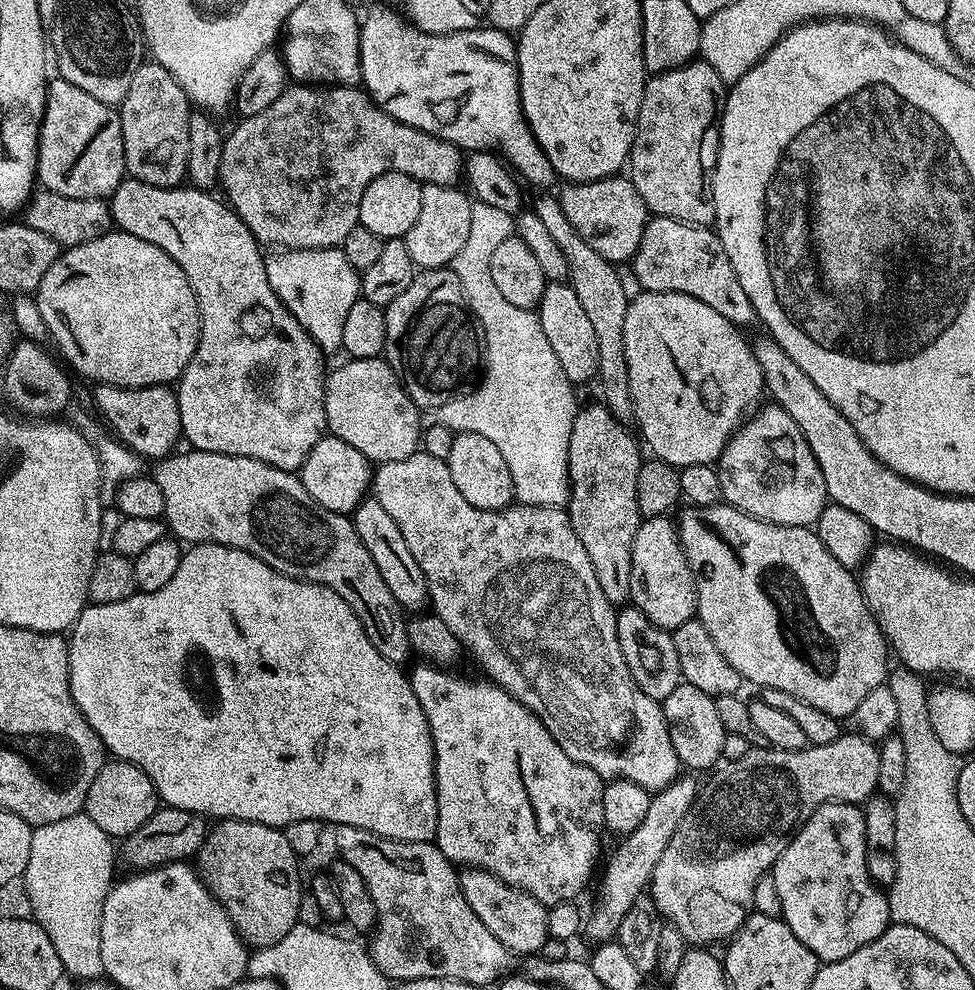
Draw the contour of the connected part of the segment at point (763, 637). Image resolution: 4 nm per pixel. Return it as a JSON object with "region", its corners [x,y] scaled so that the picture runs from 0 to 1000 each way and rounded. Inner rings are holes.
{"region":[[[742,507],[727,513],[706,511],[703,514],[697,525],[695,521],[695,536],[697,551],[702,553],[702,559],[710,573],[710,583],[714,586],[714,622],[722,629],[724,636],[728,636],[728,644],[732,644],[732,653],[741,657],[741,665],[745,665],[745,669],[749,669],[749,673],[753,673],[753,677],[757,677],[757,681],[766,690],[768,687],[771,691],[779,691],[781,696],[806,697],[806,701],[814,701],[814,705],[823,709],[831,709],[831,713],[843,717],[843,721],[851,721],[858,725],[873,724],[874,719],[880,714],[880,709],[884,709],[884,705],[888,705],[892,697],[908,690],[913,678],[911,648],[903,639],[903,634],[886,606],[886,597],[882,594],[881,585],[868,572],[864,572],[864,568],[859,568],[859,564],[855,564],[855,560],[851,560],[847,552],[843,552],[843,547],[832,532],[791,529]]]}

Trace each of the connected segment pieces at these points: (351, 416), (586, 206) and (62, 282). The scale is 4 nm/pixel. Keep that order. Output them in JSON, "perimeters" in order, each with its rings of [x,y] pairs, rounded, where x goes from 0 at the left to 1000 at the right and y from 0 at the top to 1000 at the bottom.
{"perimeters":[[[[375,362],[374,364],[354,363],[354,368],[349,368],[345,373],[337,375],[334,380],[332,390],[332,409],[334,410],[334,432],[337,437],[347,442],[351,442],[351,446],[359,446],[359,451],[363,451],[363,455],[367,455],[376,463],[378,467],[385,467],[387,470],[396,467],[408,467],[412,463],[421,463],[421,459],[425,459],[431,453],[431,437],[433,435],[433,427],[431,428],[432,413],[428,412],[426,406],[418,400],[418,395],[414,393],[414,389],[410,387],[410,382],[405,374],[399,370],[398,365],[393,362]]],[[[643,177],[623,178],[600,186],[583,186],[572,194],[572,201],[585,228],[597,236],[612,257],[617,257],[617,261],[633,269],[643,268],[647,264],[658,244],[667,215],[663,204],[658,204],[658,196],[654,196]]],[[[112,232],[108,238],[96,240],[96,244],[84,244],[75,251],[66,251],[58,258],[55,269],[51,269],[51,273],[47,273],[47,281],[43,281],[35,298],[39,305],[39,313],[43,313],[43,323],[49,330],[52,346],[57,346],[62,351],[61,359],[75,373],[78,371],[84,379],[91,380],[98,388],[116,388],[122,392],[153,392],[159,388],[172,390],[184,385],[185,379],[189,377],[189,372],[201,356],[201,346],[205,340],[205,314],[201,308],[199,293],[195,289],[191,277],[187,277],[187,269],[183,269],[183,265],[178,265],[178,261],[174,261],[174,257],[170,257],[170,253],[162,253],[162,248],[158,248],[158,244],[137,240],[137,236]]]]}

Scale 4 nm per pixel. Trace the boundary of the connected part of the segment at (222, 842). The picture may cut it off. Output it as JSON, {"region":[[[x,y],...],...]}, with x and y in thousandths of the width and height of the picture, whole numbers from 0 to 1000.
{"region":[[[226,828],[214,835],[213,844],[199,869],[203,874],[205,888],[230,916],[251,955],[259,959],[277,956],[285,952],[285,947],[293,947],[296,939],[306,932],[306,915],[310,904],[308,877],[304,874],[307,873],[306,867],[302,859],[297,859],[297,851],[293,851],[288,837],[255,828]]]}

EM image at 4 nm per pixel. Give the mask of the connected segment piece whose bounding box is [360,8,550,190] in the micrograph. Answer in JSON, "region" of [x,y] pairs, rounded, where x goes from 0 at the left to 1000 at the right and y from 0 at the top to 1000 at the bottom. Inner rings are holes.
{"region":[[[382,8],[377,17],[369,20],[369,85],[377,98],[400,119],[437,131],[437,135],[445,135],[467,149],[480,154],[508,152],[538,183],[542,181],[552,192],[561,191],[562,161],[542,129],[533,106],[529,40],[514,28],[504,26],[443,34],[431,31],[427,24],[413,18],[402,8]]]}

